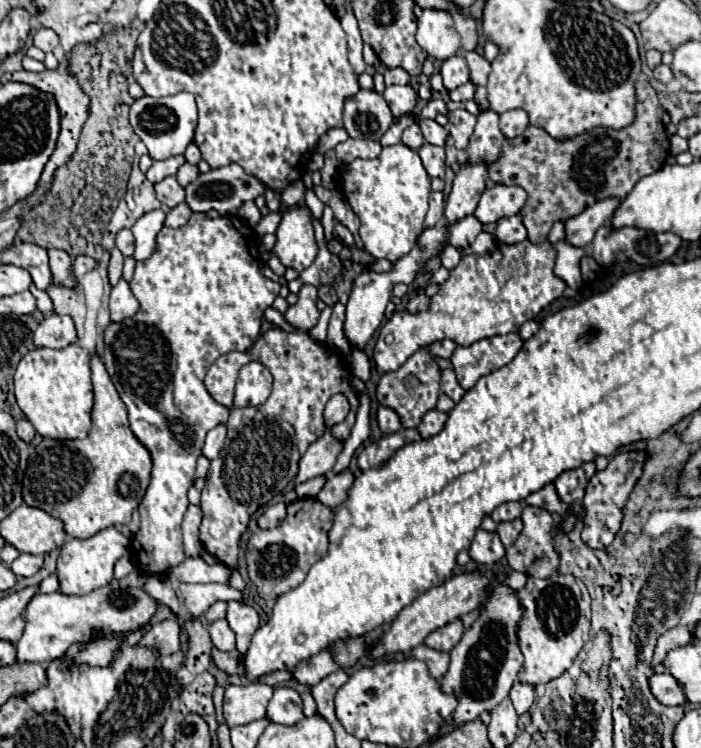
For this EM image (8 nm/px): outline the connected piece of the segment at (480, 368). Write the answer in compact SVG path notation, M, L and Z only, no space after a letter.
M517 332L483 338L471 346L457 346L455 354L451 356L451 362L459 384L465 390L473 388L481 376L509 364L521 350L521 346L523 340Z

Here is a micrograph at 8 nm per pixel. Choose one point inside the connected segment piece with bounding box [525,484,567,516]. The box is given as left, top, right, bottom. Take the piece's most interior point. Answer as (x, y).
(546, 498)

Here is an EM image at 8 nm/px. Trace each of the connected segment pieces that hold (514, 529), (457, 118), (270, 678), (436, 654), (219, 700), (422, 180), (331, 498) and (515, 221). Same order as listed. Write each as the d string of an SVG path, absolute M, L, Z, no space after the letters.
M515 518L515 520L511 520L511 522L499 522L499 526L497 526L497 534L501 536L501 542L503 542L505 548L509 548L509 546L517 540L521 528L523 528L521 518Z
M453 110L449 112L449 134L455 140L455 148L465 148L473 134L477 118L467 110Z
M277 670L277 672L271 672L271 674L265 674L263 678L257 678L257 682L263 682L263 684L269 684L269 686L275 686L279 682L285 682L289 680L291 674L287 670Z
M419 644L417 648L411 650L411 656L417 658L417 660L423 660L427 662L429 666L429 672L433 678L441 678L443 674L447 674L449 670L449 662L451 662L451 656L447 652L441 652L441 650L433 650L425 644Z
M217 685L213 691L213 703L216 709L216 719L218 723L225 723L222 714L224 691L225 689L219 685Z
M395 144L385 146L377 158L357 158L343 166L339 184L345 184L345 198L361 220L359 236L373 258L387 258L393 262L415 246L417 236L425 228L427 198L431 192L431 176L415 150L405 144Z
M343 470L339 474L331 474L327 478L325 486L321 488L321 492L317 494L317 500L323 502L329 508L335 508L347 498L347 490L349 490L351 484L353 484L351 470Z
M521 214L499 218L499 222L495 222L495 236L505 244L523 242L527 238L527 228L523 226Z

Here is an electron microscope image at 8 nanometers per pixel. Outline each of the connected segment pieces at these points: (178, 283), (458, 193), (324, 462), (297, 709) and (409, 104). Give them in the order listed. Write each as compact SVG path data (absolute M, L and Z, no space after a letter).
M191 214L181 228L161 228L151 258L137 262L131 290L141 304L139 312L123 322L111 322L105 328L105 368L117 386L125 386L131 394L121 394L129 412L129 426L135 438L149 450L153 460L151 482L139 504L141 528L131 538L131 552L145 574L163 574L171 566L183 562L181 520L187 512L187 490L193 486L197 458L201 456L205 434L227 422L229 410L217 404L203 386L209 366L231 350L245 352L259 336L265 308L279 294L279 282L265 278L255 258L257 234L237 216L219 216L209 220L205 214Z
M487 162L461 164L461 168L453 180L453 190L447 198L447 206L445 206L447 224L453 224L463 216L473 214L483 190L487 188L487 182L489 182L489 164Z
M323 434L315 444L307 448L307 452L299 460L299 470L295 474L295 484L307 482L317 476L327 476L341 452L343 444L331 434Z
M275 688L273 698L267 708L267 718L277 724L291 726L303 718L303 708L301 708L301 698L293 688Z
M387 86L383 96L395 118L413 112L413 108L417 104L417 94L411 86Z

